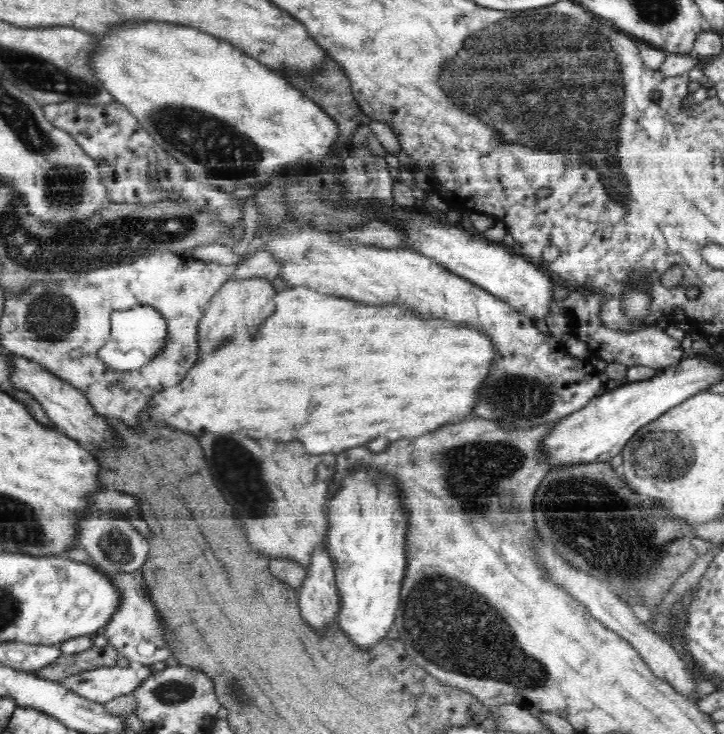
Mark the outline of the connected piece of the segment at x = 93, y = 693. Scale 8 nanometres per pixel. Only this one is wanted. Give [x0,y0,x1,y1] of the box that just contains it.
[60,663,157,704]

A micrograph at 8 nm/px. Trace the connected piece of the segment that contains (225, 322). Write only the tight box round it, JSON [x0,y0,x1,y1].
[199,278,278,350]

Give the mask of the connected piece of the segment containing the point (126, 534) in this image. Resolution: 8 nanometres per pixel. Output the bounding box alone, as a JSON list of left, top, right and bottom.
[76,514,149,574]

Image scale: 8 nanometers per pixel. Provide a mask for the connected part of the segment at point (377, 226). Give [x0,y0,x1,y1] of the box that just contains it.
[338,221,403,248]

